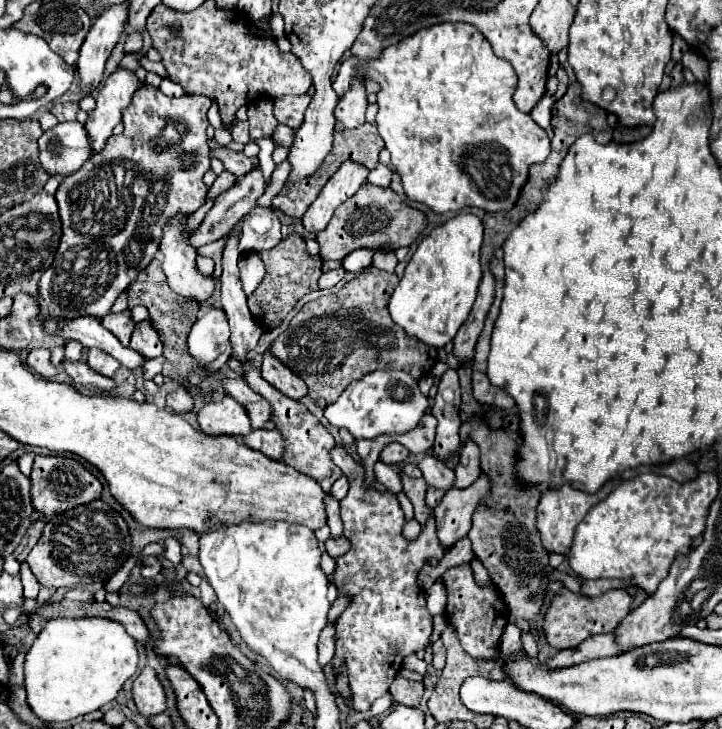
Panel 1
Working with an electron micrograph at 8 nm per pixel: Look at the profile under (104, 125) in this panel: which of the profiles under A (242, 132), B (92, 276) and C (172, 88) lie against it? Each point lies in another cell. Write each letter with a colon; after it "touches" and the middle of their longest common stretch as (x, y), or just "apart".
A: apart
B: touches (127, 105)
C: apart

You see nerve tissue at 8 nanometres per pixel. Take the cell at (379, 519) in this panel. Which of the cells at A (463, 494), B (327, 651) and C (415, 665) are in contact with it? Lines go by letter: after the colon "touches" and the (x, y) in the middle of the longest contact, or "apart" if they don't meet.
A: touches (437, 533)
B: touches (335, 642)
C: touches (404, 657)

